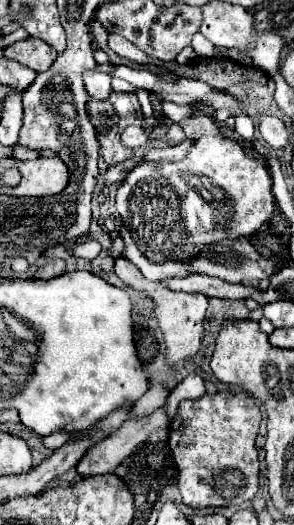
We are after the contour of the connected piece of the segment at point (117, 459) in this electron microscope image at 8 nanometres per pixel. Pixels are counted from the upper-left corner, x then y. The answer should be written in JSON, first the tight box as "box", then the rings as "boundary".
{"box":[77,404,169,476],"boundary":[[[165,404],[149,416],[127,420],[119,428],[119,432],[115,432],[115,436],[109,436],[107,440],[99,442],[91,452],[87,452],[87,456],[77,466],[77,472],[81,476],[115,472],[115,468],[133,452],[133,448],[143,444],[153,432],[165,426],[169,426]]]}

